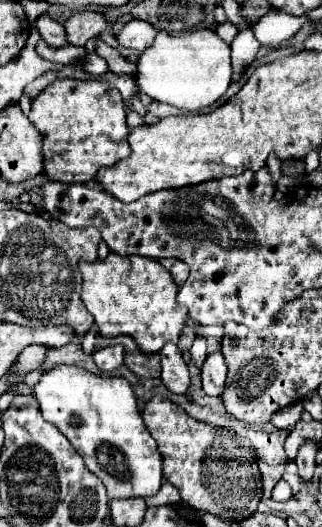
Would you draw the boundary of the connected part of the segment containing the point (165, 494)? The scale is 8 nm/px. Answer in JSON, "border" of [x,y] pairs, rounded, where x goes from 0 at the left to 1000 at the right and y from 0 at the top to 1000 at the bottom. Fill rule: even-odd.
{"border":[[[509,913],[503,924],[497,924],[497,932],[484,939],[472,939],[472,943],[453,947],[453,958],[460,962],[491,962],[491,958],[534,958],[534,954],[553,954],[553,951],[559,951],[553,928],[534,917]]]}

